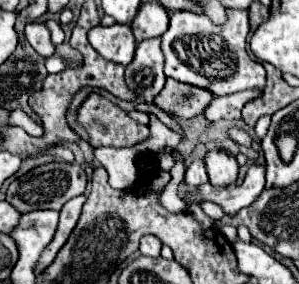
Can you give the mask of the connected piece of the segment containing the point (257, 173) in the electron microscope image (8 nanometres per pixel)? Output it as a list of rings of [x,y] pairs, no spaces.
[[[254,163],[246,177],[244,177],[244,183],[242,185],[232,185],[232,187],[224,187],[224,189],[216,189],[212,187],[210,183],[202,185],[198,191],[194,193],[186,193],[184,201],[190,205],[190,203],[196,203],[200,199],[206,199],[206,201],[214,201],[218,203],[224,213],[228,215],[234,215],[238,209],[242,207],[248,207],[250,203],[254,203],[258,199],[258,195],[262,193],[264,189],[264,173],[266,173],[266,167],[260,165],[260,163]]]

